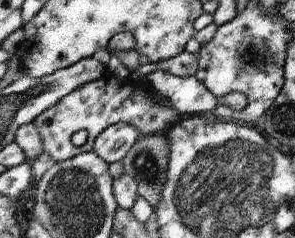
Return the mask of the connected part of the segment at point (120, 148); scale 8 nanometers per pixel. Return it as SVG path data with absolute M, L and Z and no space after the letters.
M115 123L107 127L94 142L93 151L97 152L106 163L122 162L127 151L133 147L140 137L139 129L131 123Z

